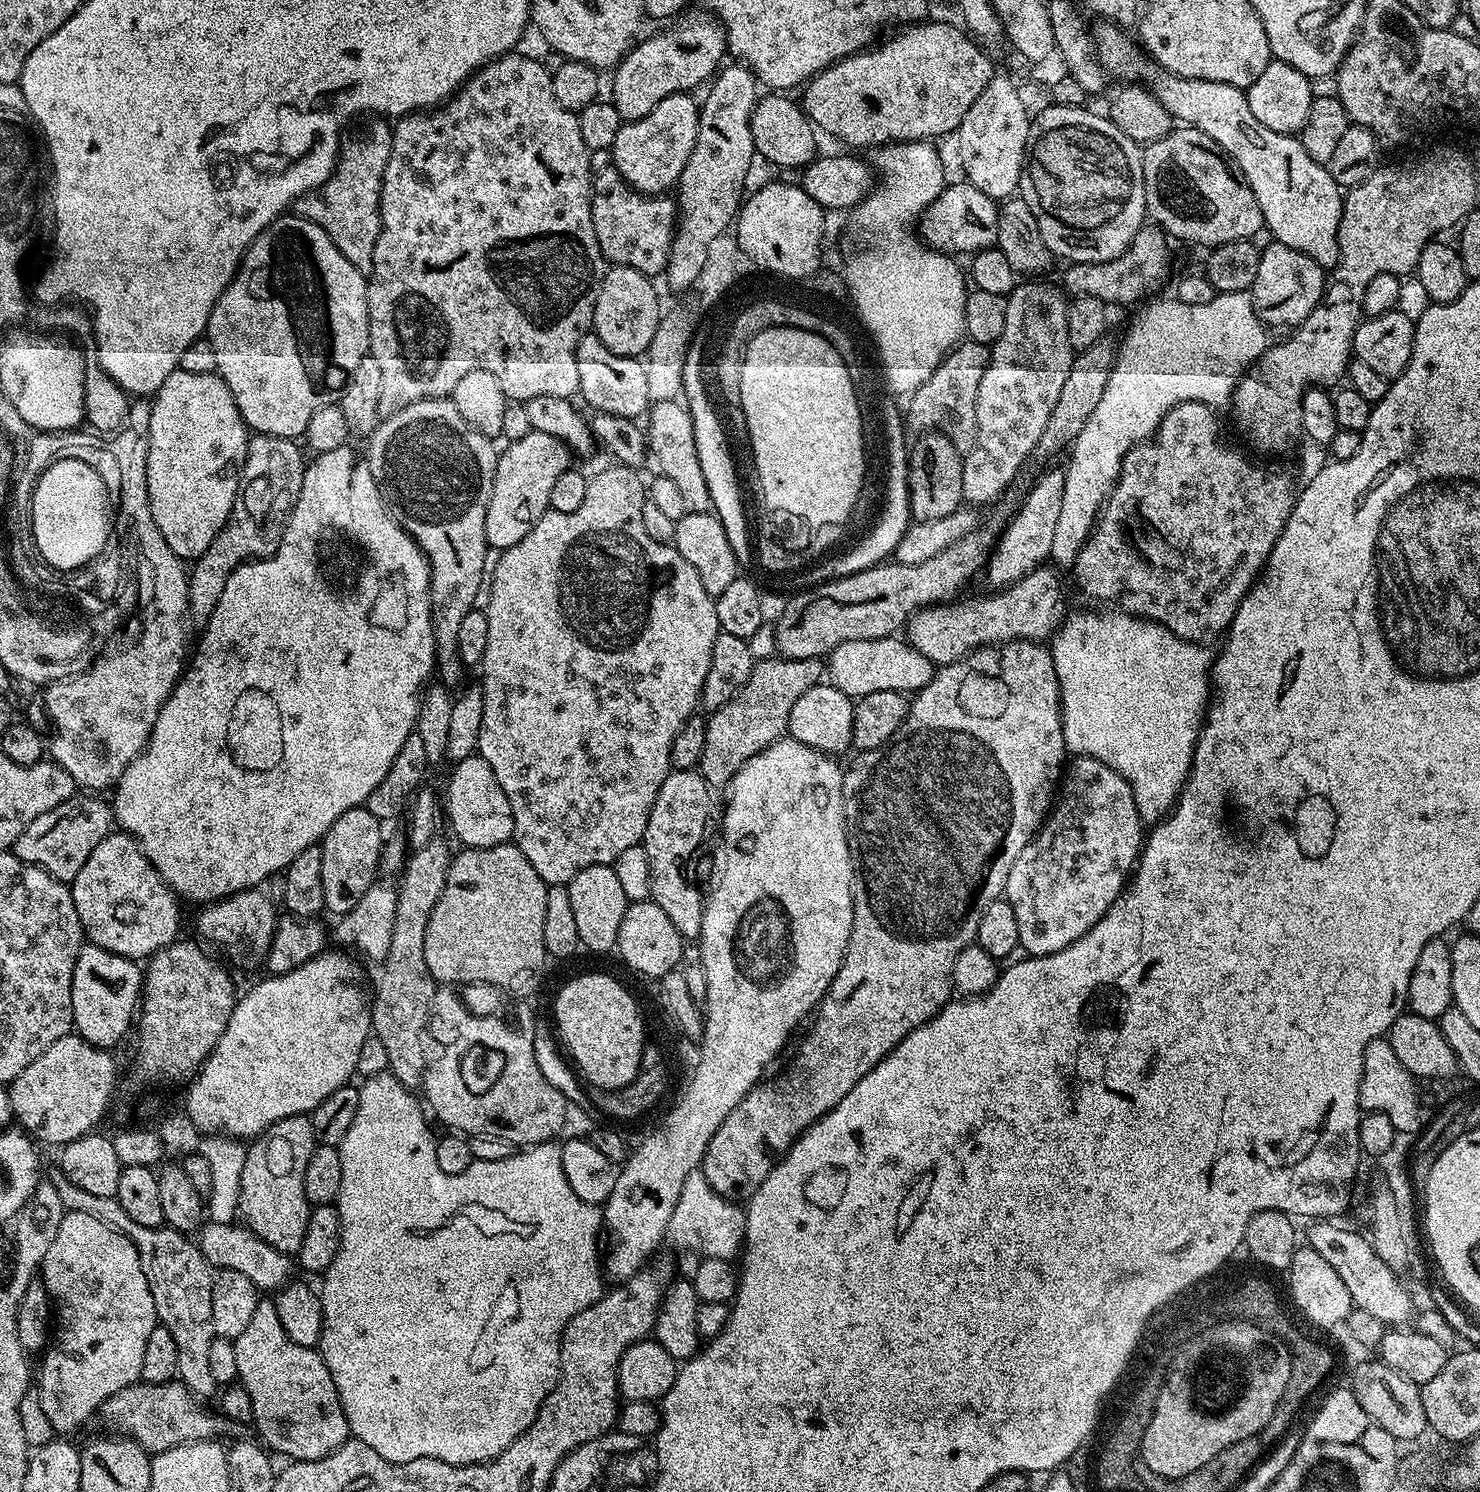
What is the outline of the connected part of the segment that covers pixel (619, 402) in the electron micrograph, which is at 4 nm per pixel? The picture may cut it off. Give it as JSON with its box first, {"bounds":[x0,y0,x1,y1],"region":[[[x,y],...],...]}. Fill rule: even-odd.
{"bounds":[578,334,650,420],"region":[[[595,334],[583,336],[578,342],[579,395],[596,412],[614,414],[618,418],[636,420],[643,417],[650,407],[645,371],[634,356],[614,354]]]}

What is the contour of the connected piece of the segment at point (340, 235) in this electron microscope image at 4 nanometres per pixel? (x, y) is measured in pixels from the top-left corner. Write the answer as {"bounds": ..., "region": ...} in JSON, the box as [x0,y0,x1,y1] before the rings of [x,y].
{"bounds":[294,118,392,273],"region":[[[364,118],[352,133],[340,141],[340,155],[332,177],[321,188],[300,197],[294,212],[305,220],[314,222],[326,230],[330,242],[362,273],[372,271],[374,242],[380,233],[380,191],[384,181],[386,162],[392,149],[392,124],[384,118]]]}

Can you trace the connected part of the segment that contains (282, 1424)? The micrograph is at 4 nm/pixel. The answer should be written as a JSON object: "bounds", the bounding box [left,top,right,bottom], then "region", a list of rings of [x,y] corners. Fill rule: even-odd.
{"bounds":[234,1299,349,1462],"region":[[[271,1299],[257,1303],[246,1330],[234,1343],[238,1380],[246,1394],[250,1394],[255,1435],[265,1449],[281,1452],[292,1462],[317,1460],[329,1456],[349,1439],[346,1414],[326,1362],[316,1348],[298,1346],[282,1330],[282,1321]]]}

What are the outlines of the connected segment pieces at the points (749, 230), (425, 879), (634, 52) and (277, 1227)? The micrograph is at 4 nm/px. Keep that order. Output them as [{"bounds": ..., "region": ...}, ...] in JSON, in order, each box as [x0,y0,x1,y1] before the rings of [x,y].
[{"bounds":[738,182,826,282],"region":[[[792,182],[792,184],[764,184],[752,197],[745,199],[740,205],[741,210],[744,212],[744,220],[740,220],[740,233],[738,239],[740,244],[744,244],[746,254],[751,254],[754,262],[759,264],[768,264],[768,269],[774,276],[787,276],[795,282],[800,282],[804,276],[814,275],[821,267],[820,264],[820,243],[824,240],[824,216],[826,216],[825,209],[818,206],[818,202],[814,202],[814,198],[810,198],[810,194],[806,194],[800,189],[799,183]]]},{"bounds":[370,836,451,1090],"region":[[[440,836],[432,839],[426,846],[415,849],[407,857],[399,877],[400,884],[397,883],[396,886],[390,948],[384,961],[381,961],[382,970],[370,1002],[373,1033],[380,1037],[386,1047],[388,1069],[409,1090],[417,1089],[423,1083],[424,1069],[428,1066],[423,1036],[424,1032],[426,1036],[438,984],[426,964],[426,925],[445,886],[451,857],[451,850],[448,850]]]},{"bounds":[610,15,726,121],"region":[[[685,15],[661,27],[664,28],[661,32],[646,37],[644,41],[641,39],[620,59],[611,73],[613,76],[610,103],[618,110],[621,121],[642,118],[650,114],[650,110],[654,110],[654,106],[658,106],[662,98],[670,98],[670,94],[679,92],[691,93],[696,90],[692,88],[715,77],[722,64],[720,59],[725,59],[726,56],[724,28],[720,21],[711,15],[703,15]]]},{"bounds":[239,1115,316,1254],"region":[[[307,1115],[291,1116],[282,1118],[274,1126],[260,1133],[247,1145],[244,1153],[239,1215],[247,1228],[262,1238],[263,1242],[268,1242],[276,1250],[287,1254],[299,1253],[302,1237],[306,1234],[310,1205],[306,1198],[306,1190],[302,1190],[302,1174],[306,1174],[306,1162],[310,1162],[310,1154],[316,1145],[311,1119]]]}]

